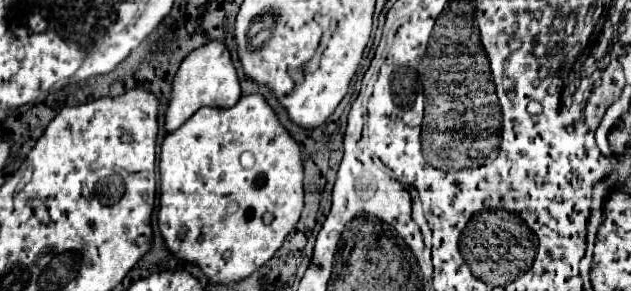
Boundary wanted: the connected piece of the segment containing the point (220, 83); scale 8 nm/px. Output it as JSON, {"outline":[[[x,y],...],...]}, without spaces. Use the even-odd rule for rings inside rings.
{"outline":[[[213,40],[213,42],[193,50],[179,66],[179,70],[173,78],[171,96],[169,96],[169,104],[165,110],[165,132],[169,134],[169,132],[177,130],[185,120],[189,120],[203,106],[231,108],[237,104],[239,98],[241,98],[239,78],[237,78],[235,66],[231,62],[229,50],[225,48],[223,42]]]}

